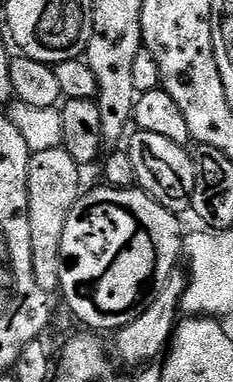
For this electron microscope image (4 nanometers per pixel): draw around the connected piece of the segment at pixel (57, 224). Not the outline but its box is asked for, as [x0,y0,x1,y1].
[28,147,83,294]

